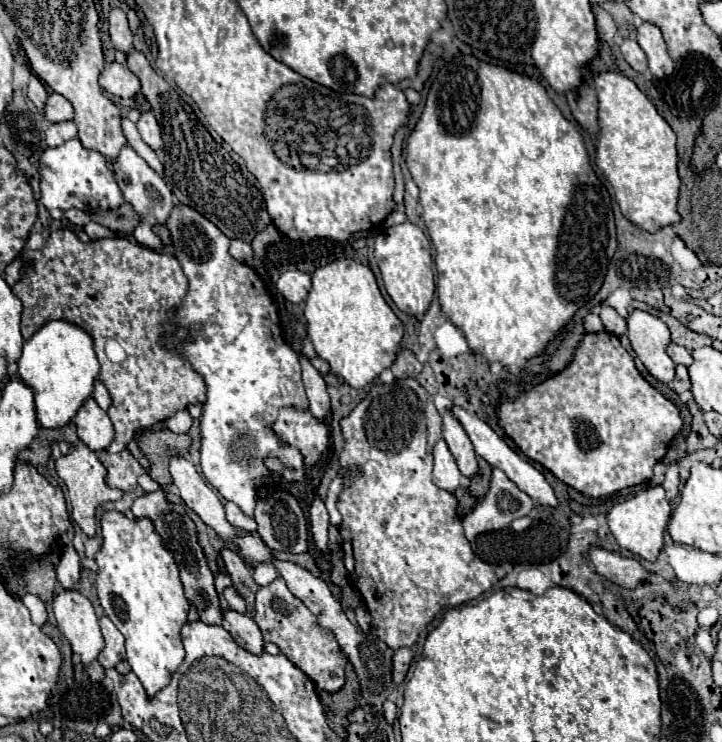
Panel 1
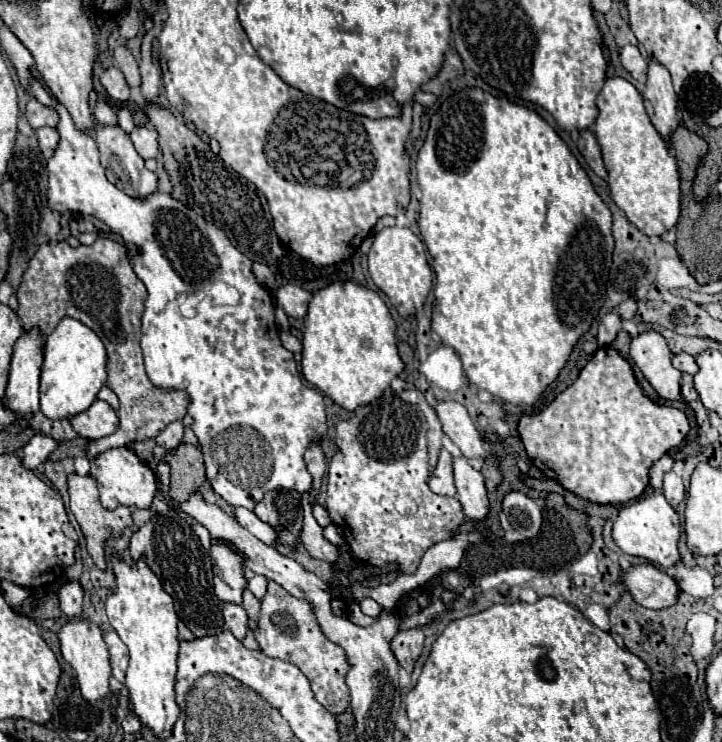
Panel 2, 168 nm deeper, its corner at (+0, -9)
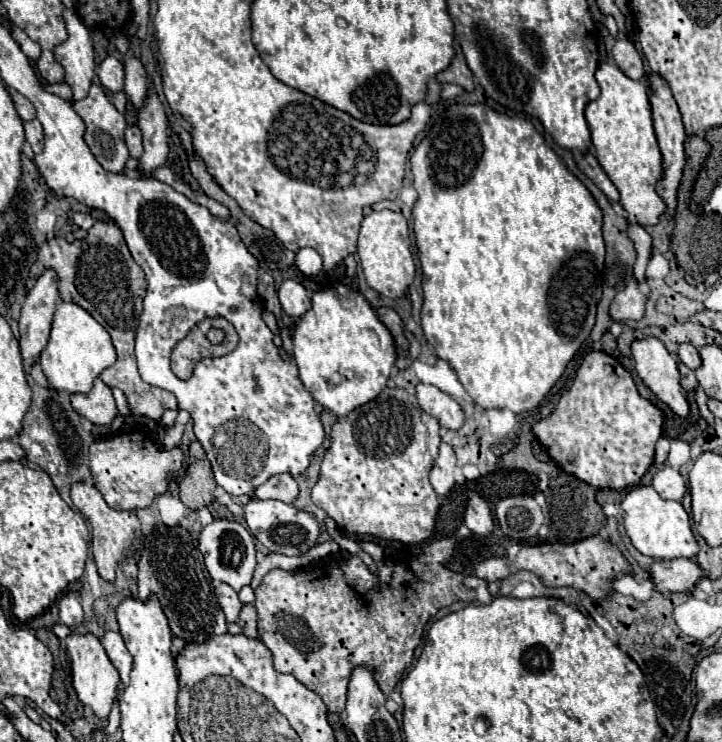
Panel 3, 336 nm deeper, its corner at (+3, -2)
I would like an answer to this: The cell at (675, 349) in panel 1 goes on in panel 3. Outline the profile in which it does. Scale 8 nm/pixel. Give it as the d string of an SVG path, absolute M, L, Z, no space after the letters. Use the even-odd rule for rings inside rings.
M683 343L683 345L679 345L679 359L681 359L681 363L683 365L687 365L689 369L697 369L699 365L701 365L701 357L699 357L699 353L697 353L697 349L693 347L693 345L689 345L689 343Z

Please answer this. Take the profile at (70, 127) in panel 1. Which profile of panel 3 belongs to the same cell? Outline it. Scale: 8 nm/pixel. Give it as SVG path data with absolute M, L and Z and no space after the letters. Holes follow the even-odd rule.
M33 119L33 121L23 123L23 127L25 127L25 137L27 137L27 143L31 145L31 149L35 153L41 153L41 149L43 149L43 127L41 127L41 123L37 119Z

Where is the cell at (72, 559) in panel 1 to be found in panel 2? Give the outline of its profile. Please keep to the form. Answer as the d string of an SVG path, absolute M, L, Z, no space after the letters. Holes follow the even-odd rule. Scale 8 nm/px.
M68 582L60 588L60 610L68 618L78 618L82 612L82 588L78 582Z

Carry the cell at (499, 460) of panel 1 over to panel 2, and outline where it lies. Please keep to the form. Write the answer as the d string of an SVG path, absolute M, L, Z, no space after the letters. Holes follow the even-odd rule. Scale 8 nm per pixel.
M454 400L448 402L436 402L434 410L442 422L442 430L450 436L454 444L460 446L462 454L466 458L478 458L478 456L488 456L484 452L484 442L468 416L468 410Z

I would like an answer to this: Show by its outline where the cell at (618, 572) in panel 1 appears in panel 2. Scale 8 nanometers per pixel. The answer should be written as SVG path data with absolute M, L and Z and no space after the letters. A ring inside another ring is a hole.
M638 564L622 572L622 584L634 596L634 600L652 610L670 608L676 604L680 588L676 578L668 576L654 564Z

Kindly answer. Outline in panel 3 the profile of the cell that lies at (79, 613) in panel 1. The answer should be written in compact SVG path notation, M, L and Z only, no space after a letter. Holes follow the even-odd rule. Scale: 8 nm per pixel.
M71 633L65 639L67 653L71 657L71 669L73 669L73 687L77 691L77 697L83 705L89 705L93 713L101 719L107 719L113 699L115 699L115 689L119 685L119 675L113 663L109 661L101 641L93 633Z

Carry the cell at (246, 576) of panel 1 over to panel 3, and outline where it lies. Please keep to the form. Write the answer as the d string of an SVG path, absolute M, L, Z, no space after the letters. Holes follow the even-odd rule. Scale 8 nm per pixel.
M251 603L243 605L237 623L241 625L241 629L247 637L257 637L257 609L255 609L255 605L251 605Z

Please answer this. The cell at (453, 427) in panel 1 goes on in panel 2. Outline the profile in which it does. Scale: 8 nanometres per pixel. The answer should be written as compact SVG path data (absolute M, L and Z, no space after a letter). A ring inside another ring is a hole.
M454 458L454 484L468 520L482 522L490 508L486 486L482 474L470 466L468 458Z

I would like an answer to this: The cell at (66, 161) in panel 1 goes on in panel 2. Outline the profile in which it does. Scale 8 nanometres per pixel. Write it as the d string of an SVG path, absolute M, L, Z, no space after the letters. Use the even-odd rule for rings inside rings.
M32 76L32 80L28 82L28 92L34 96L34 100L38 100L40 104L52 108L58 112L60 120L56 124L56 130L60 134L60 142L52 154L52 158L48 158L48 206L54 210L54 212L78 212L78 214L88 214L88 216L96 216L100 218L112 232L116 232L118 236L122 236L124 240L124 246L128 250L128 256L132 260L132 268L136 272L136 276L144 282L144 286L148 288L148 298L144 302L146 310L142 314L142 340L140 340L140 346L142 346L142 352L144 352L144 366L146 366L146 374L150 378L150 382L156 386L156 388L164 388L164 390L180 390L180 392L186 392L190 396L190 404L188 404L188 414L194 418L194 424L192 424L192 430L194 434L198 436L200 440L200 448L202 448L202 454L204 454L204 462L206 462L206 478L208 482L212 484L214 492L218 496L222 496L230 506L244 506L248 510L254 510L256 502L262 500L262 496L278 486L282 488L294 488L296 492L308 492L312 488L312 476L306 468L306 462L304 462L304 452L310 444L320 444L328 432L328 422L326 422L326 412L324 412L324 398L322 394L308 386L302 378L300 378L300 372L298 372L298 366L294 362L294 356L292 352L288 352L280 338L278 338L278 328L276 328L276 322L274 322L274 304L272 304L272 296L266 288L262 288L256 280L256 276L252 274L252 262L240 254L232 242L228 240L228 236L224 234L224 230L220 230L216 224L208 222L204 216L196 214L192 208L184 206L182 202L176 202L172 198L172 194L164 194L164 192L152 192L144 198L132 198L128 194L124 194L122 190L118 190L112 182L108 182L106 174L104 174L104 168L100 166L100 160L98 160L98 146L94 142L94 138L82 130L76 128L72 116L68 114L68 110L56 102L52 98L52 94L42 86L42 82L38 78Z

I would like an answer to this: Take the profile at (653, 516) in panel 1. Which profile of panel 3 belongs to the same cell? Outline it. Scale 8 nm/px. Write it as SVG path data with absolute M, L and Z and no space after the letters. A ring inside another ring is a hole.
M641 485L627 493L627 497L621 501L621 509L625 511L623 525L627 537L631 539L635 549L641 551L643 555L649 555L653 559L679 559L679 557L693 559L697 555L699 547L691 531L689 515L681 503L665 501L653 487Z

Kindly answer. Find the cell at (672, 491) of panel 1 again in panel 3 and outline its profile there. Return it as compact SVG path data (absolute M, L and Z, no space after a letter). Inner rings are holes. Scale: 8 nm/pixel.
M663 465L655 477L653 477L653 489L663 497L663 499L673 499L673 501L681 501L681 497L685 495L687 487L683 477L679 475L679 471Z

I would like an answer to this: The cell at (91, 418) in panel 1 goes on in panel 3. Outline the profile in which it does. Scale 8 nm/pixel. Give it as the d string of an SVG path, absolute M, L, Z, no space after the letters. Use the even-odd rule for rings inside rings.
M101 379L95 381L95 385L89 393L73 395L71 405L81 417L89 419L93 425L111 425L111 421L119 413L115 407L111 389Z

